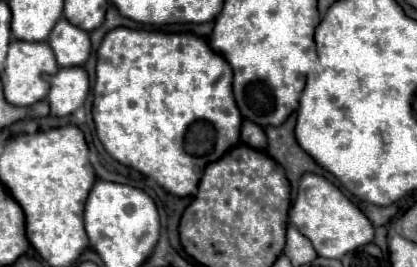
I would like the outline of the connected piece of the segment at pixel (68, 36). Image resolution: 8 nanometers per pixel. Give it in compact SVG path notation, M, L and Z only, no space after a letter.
M61 18L51 30L49 46L55 52L57 64L63 68L83 66L91 54L89 34L71 22L65 22L65 18Z

